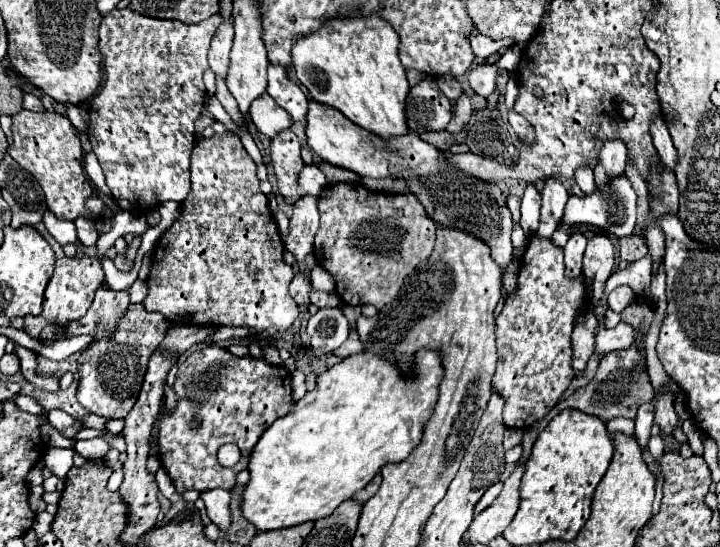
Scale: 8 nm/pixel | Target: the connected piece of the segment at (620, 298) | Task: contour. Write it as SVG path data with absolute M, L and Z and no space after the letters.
M618 286L618 288L612 290L610 296L608 296L610 310L614 310L614 312L622 312L622 310L624 310L626 306L630 306L634 300L636 300L636 294L634 294L628 286Z

